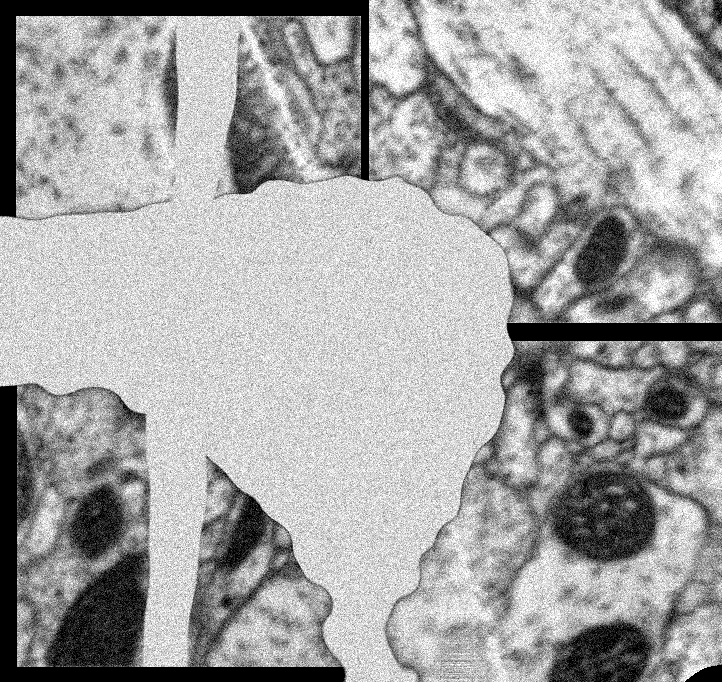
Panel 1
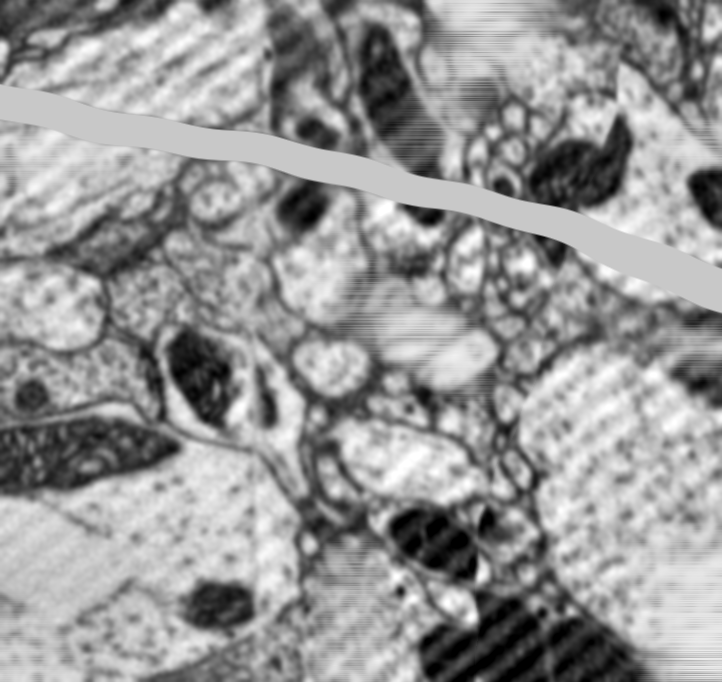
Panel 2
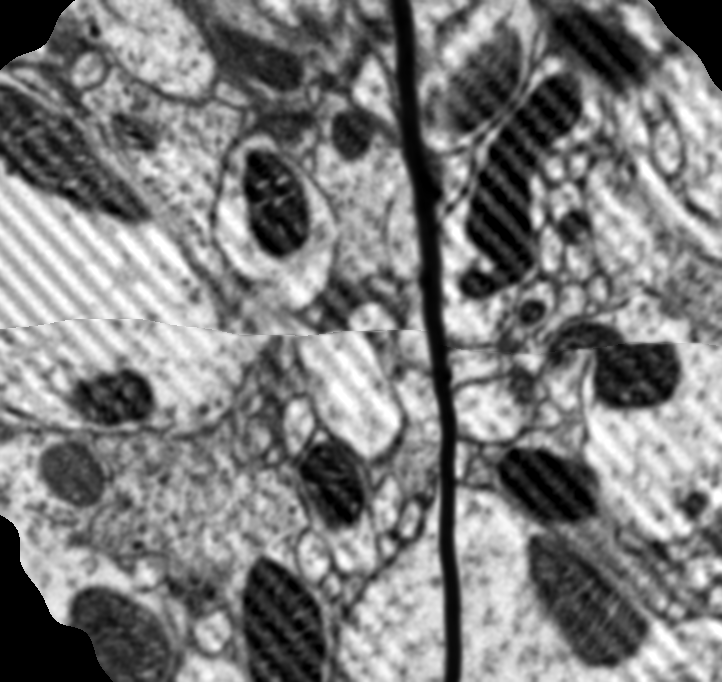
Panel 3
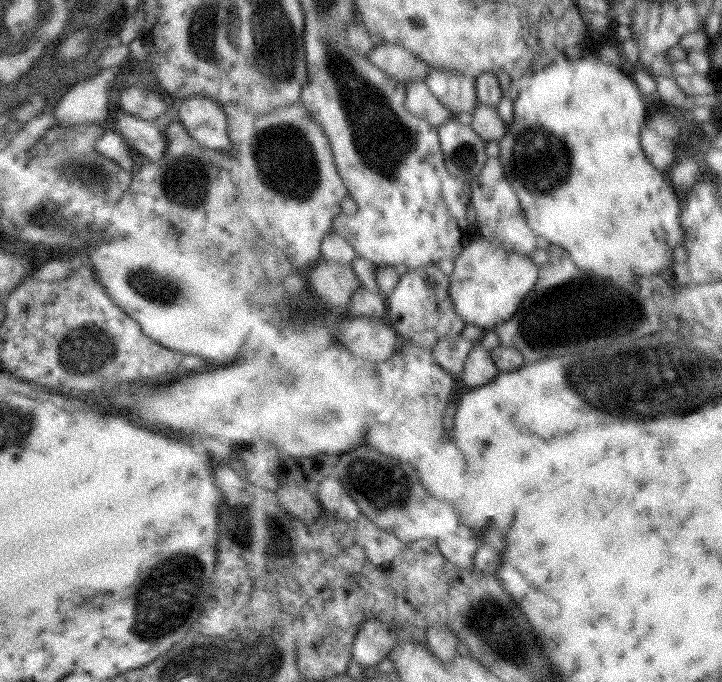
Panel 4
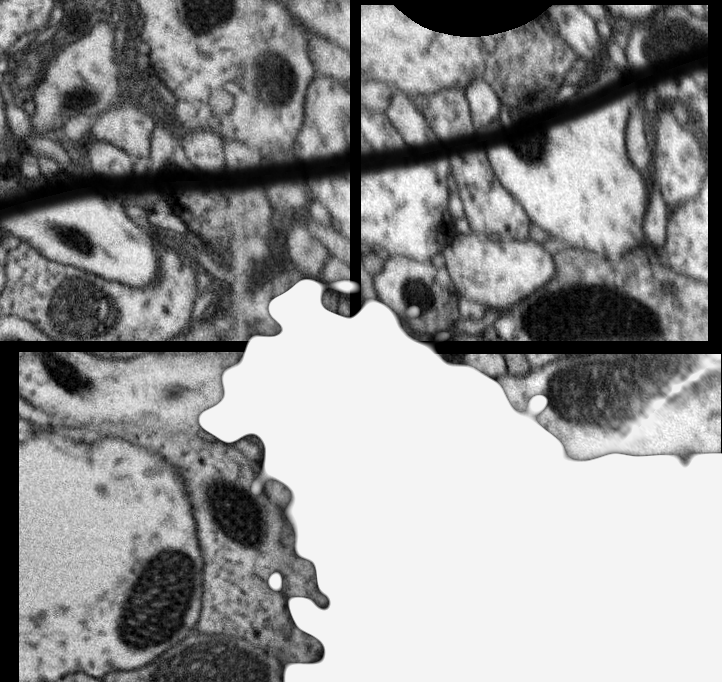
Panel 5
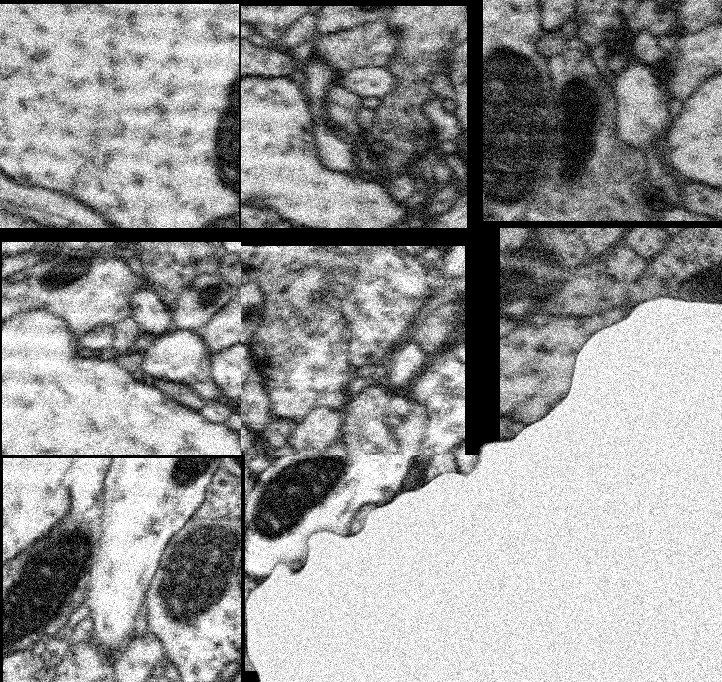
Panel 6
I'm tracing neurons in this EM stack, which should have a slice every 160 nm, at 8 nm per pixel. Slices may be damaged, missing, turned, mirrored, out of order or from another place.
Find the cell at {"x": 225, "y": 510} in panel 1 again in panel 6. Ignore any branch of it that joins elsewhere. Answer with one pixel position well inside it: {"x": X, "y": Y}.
{"x": 179, "y": 357}

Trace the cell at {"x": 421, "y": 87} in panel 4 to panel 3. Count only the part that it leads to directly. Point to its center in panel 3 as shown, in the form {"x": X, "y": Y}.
{"x": 552, "y": 245}

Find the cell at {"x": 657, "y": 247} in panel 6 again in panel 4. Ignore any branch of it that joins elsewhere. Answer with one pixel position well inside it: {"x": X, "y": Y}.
{"x": 202, "y": 120}

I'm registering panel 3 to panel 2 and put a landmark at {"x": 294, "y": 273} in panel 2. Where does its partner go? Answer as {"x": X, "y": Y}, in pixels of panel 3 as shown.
{"x": 402, "y": 220}

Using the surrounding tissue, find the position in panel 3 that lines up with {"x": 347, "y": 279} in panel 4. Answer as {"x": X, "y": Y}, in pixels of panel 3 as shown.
{"x": 416, "y": 299}

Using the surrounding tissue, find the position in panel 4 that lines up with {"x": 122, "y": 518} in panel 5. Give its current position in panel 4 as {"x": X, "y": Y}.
{"x": 109, "y": 520}

